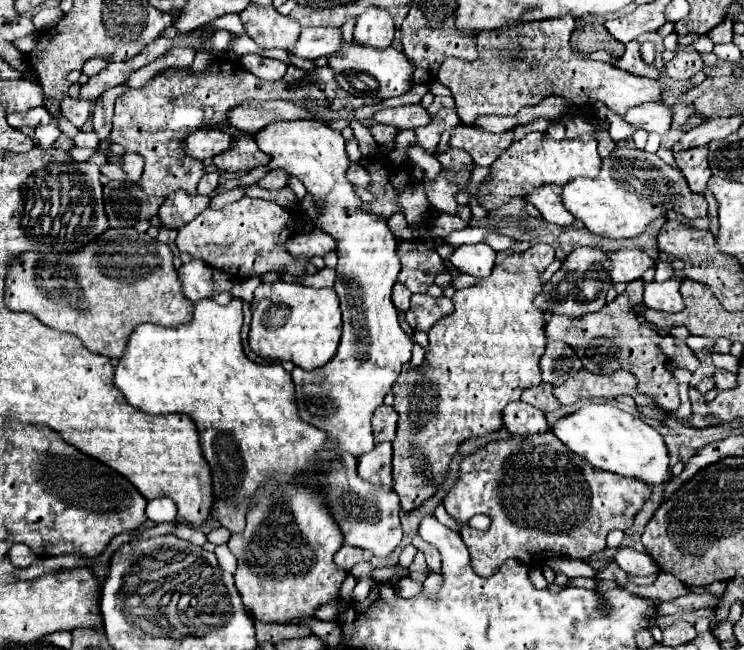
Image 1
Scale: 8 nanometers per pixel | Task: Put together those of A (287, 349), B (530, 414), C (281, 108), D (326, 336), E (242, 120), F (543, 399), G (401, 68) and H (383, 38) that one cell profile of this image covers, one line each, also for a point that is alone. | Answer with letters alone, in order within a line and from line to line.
A D
B
C E
F
G
H

